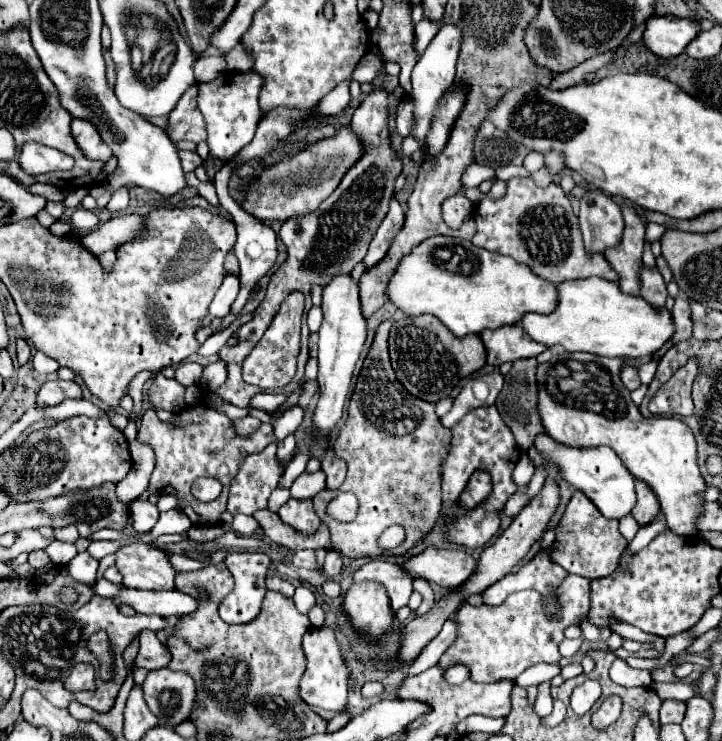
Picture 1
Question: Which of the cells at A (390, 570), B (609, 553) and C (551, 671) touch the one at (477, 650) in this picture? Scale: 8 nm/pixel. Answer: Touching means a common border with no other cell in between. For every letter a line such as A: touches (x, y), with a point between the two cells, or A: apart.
A: apart
B: touches (580, 576)
C: touches (536, 664)

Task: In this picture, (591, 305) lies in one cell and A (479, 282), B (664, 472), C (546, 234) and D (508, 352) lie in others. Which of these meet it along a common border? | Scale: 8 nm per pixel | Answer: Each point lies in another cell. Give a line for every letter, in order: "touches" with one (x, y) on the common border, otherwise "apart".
A: touches (541, 313)
B: touches (592, 353)
C: touches (588, 278)
D: touches (531, 337)

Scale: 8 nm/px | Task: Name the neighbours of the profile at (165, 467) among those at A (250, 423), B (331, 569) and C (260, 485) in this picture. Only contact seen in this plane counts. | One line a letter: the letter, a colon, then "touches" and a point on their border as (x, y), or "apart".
A: touches (244, 435)
B: apart
C: touches (238, 466)

